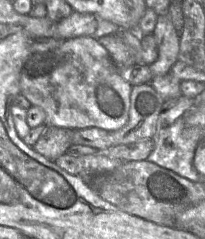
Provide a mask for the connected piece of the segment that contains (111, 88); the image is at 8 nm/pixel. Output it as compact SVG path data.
M77 37L65 40L59 47L55 49L46 52L31 54L22 67L19 84L20 84L20 95L26 97L32 106L39 106L45 111L46 113L45 124L47 125L72 130L95 127L95 128L101 128L106 131L115 131L122 128L127 123L129 118L130 95L133 86L123 79L119 68L117 68L116 65L111 60L111 57L107 49L104 46L102 46L95 38Z

